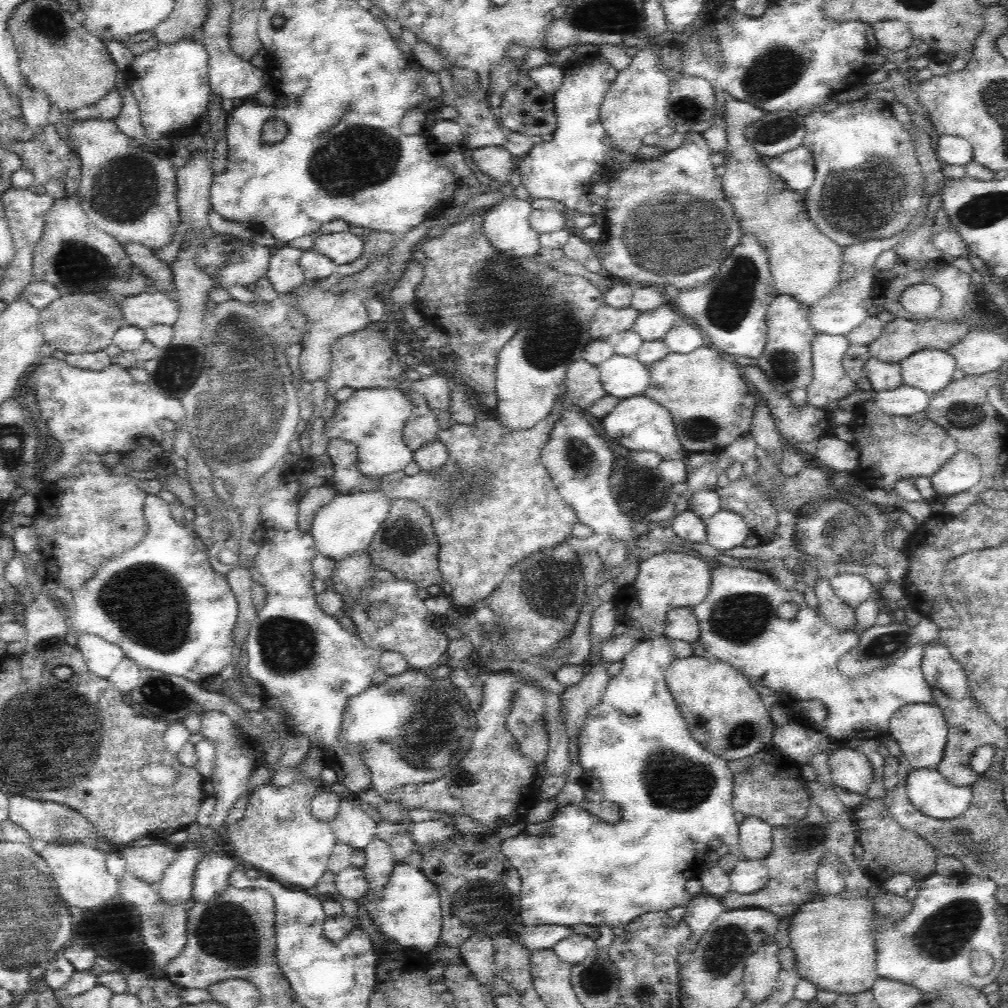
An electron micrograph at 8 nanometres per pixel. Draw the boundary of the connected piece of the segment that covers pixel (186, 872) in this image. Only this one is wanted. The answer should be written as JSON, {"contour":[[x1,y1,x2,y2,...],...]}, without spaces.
{"contour":[[184,845,172,864,164,871,163,877,151,884,164,903,183,905,192,898,194,870,202,858,204,849,206,848,202,848,202,845]]}

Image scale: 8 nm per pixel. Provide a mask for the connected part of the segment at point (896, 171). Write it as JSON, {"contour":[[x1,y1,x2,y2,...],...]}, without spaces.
{"contour":[[861,98,840,104,832,112,804,112,806,133,803,146,812,153,816,174,812,186,804,193,806,212,819,231,841,247,862,240,890,238,908,228,924,198,925,178,916,157,913,138,894,118,891,104]]}

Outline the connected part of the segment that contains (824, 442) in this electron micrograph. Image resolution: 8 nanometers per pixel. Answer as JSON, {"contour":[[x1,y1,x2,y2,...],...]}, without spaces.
{"contour":[[830,434,817,440,815,457,832,470,853,474,858,466,860,453,850,442,840,440,834,434]]}

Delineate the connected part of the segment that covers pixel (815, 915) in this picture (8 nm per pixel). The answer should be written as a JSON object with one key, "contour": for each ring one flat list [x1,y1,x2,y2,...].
{"contour":[[841,892,839,895,816,895,798,908,788,928,794,951,795,969,818,990,855,995,871,990,879,977,875,972,874,907,871,893]]}

